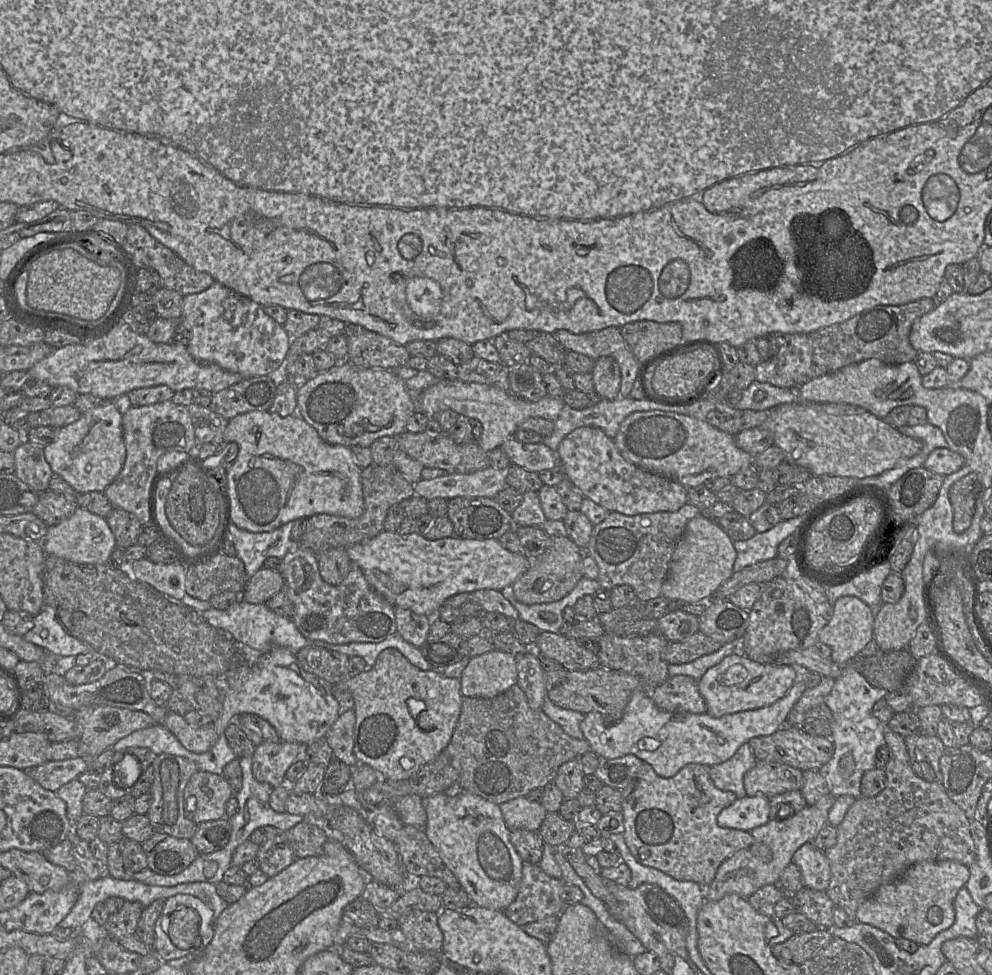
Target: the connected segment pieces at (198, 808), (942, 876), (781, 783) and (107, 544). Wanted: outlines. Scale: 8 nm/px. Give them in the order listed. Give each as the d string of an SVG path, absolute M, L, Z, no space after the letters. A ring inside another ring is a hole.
M197 771L184 790L185 817L196 824L221 819L226 816L226 805L233 795L222 774Z
M955 860L922 861L909 867L898 879L880 886L857 909L856 921L879 928L895 939L904 938L918 945L929 944L935 936L955 921L954 900L970 877L969 867Z
M757 761L744 775L747 796L775 795L799 790L803 786L803 771L776 761Z
M81 507L64 521L50 526L41 544L46 555L57 556L77 564L107 564L117 546L106 518Z

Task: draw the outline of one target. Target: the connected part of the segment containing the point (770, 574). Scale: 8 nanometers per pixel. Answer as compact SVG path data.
M775 557L770 560L752 564L735 572L720 585L715 596L711 599L728 599L729 596L738 591L746 584L756 583L763 585L783 575L788 561Z

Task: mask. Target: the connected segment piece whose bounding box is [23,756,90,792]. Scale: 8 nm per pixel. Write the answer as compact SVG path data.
M79 756L66 760L48 760L23 771L43 788L55 792L71 780L77 779L89 768L89 761Z

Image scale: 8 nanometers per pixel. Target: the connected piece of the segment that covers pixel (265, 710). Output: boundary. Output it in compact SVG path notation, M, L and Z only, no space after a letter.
M248 646L243 647L246 662L227 673L227 691L222 696L222 710L214 721L206 726L192 726L183 716L168 711L163 725L172 732L190 752L205 753L214 746L228 724L242 714L251 713L268 721L285 742L309 745L326 738L329 728L339 717L339 704L332 685L316 675L304 671L297 657L282 647L274 647L268 653L260 653Z

